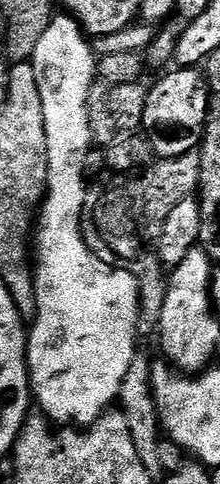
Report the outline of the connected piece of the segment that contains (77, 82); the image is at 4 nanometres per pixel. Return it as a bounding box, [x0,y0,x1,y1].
[28,16,140,428]

